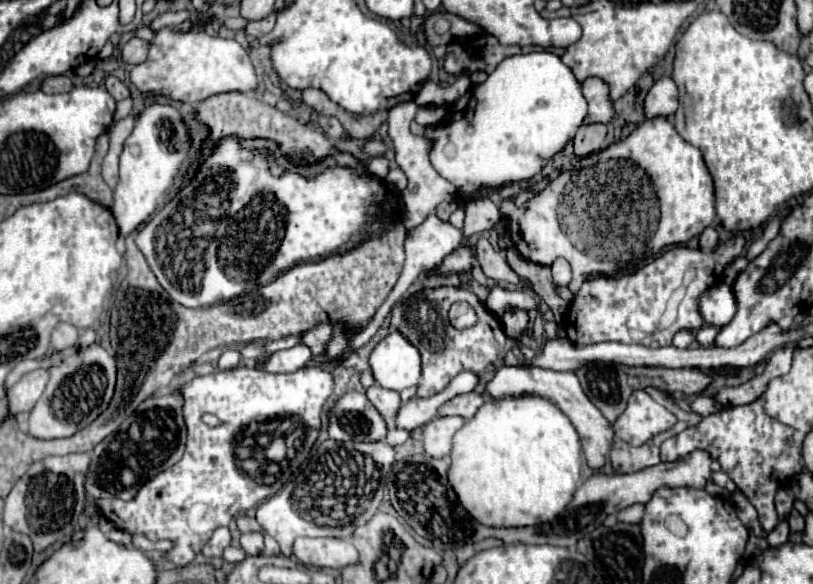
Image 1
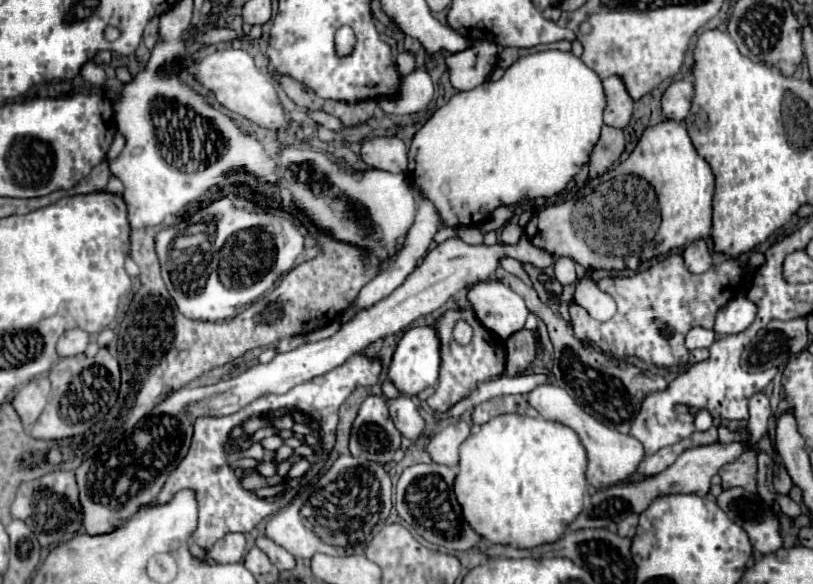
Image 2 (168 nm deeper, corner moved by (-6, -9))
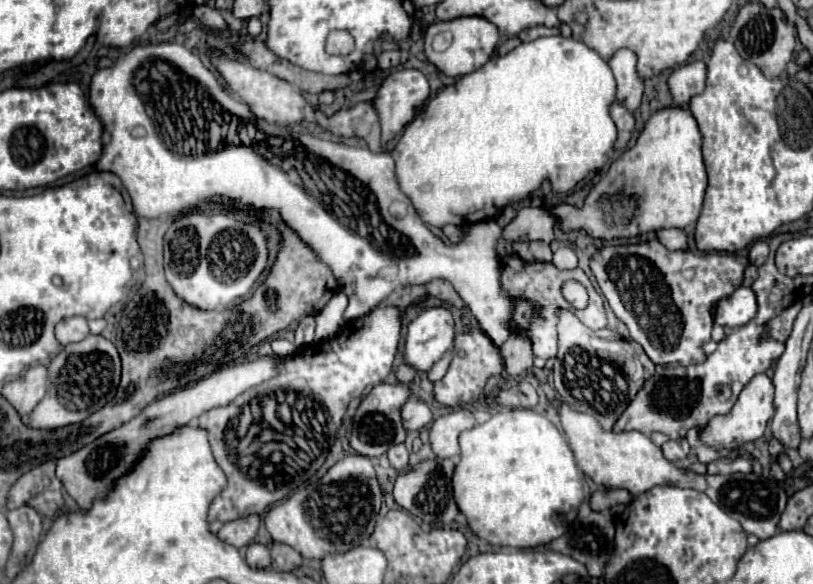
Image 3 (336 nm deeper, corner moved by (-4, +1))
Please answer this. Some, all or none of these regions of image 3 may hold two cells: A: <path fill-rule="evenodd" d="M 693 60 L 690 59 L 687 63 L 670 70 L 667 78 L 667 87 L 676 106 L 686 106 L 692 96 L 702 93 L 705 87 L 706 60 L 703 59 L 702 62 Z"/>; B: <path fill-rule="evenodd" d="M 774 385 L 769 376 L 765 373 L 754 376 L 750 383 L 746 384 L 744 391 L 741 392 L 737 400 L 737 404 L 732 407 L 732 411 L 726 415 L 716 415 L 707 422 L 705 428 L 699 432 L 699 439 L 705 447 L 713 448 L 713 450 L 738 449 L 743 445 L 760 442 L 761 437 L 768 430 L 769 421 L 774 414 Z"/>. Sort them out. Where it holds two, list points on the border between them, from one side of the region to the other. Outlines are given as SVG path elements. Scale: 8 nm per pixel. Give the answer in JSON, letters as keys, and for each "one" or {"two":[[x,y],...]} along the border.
{"A":"one","B":"one"}

